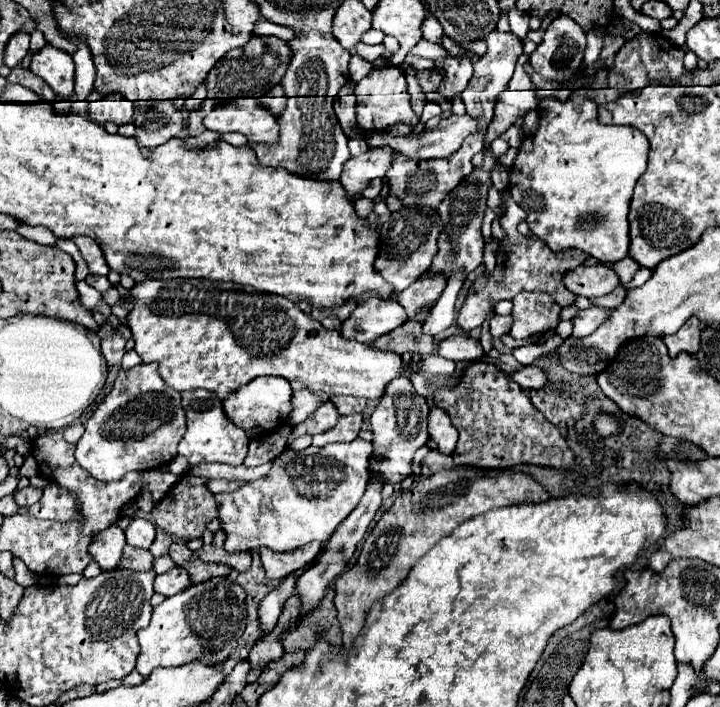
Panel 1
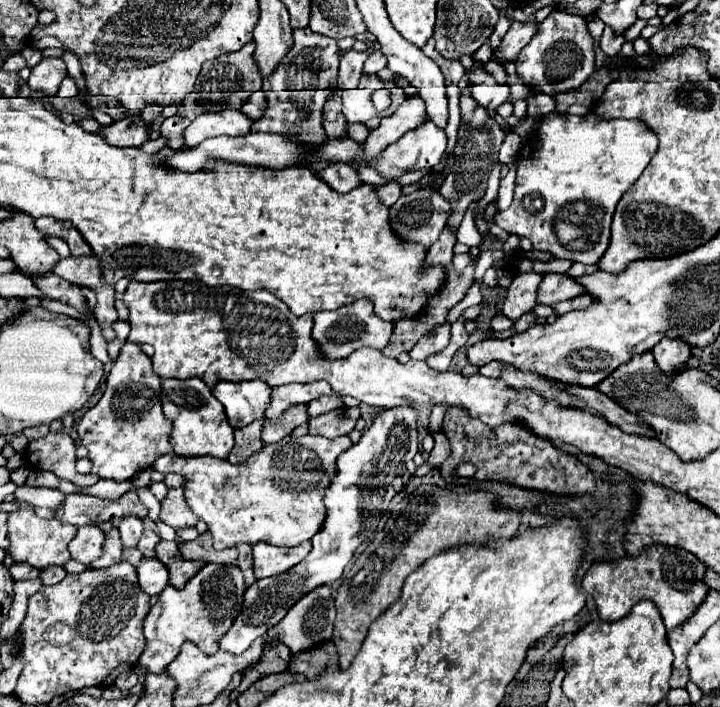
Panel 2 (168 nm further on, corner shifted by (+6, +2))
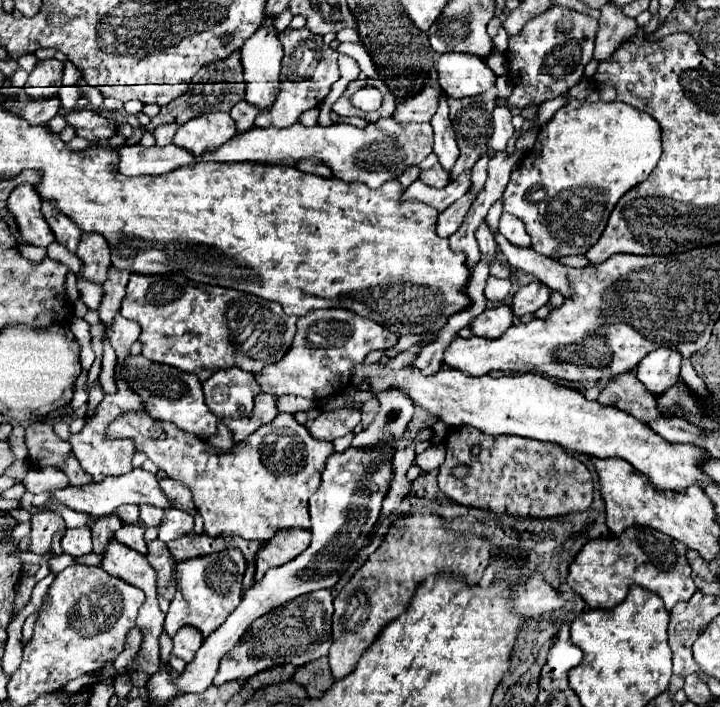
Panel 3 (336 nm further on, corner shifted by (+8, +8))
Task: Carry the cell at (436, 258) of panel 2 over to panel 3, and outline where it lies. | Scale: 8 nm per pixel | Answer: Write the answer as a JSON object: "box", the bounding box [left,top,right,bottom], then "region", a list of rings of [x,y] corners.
{"box":[438,193,474,237],"region":[[[466,193],[456,203],[452,203],[452,207],[448,207],[444,213],[440,213],[440,217],[438,217],[438,235],[440,237],[450,237],[454,231],[458,231],[472,201],[474,201],[474,195]]]}

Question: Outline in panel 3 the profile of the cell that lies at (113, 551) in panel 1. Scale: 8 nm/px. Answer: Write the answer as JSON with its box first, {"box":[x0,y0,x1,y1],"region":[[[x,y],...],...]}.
{"box":[62,529,92,557],"region":[[[66,529],[66,535],[62,537],[62,549],[68,555],[80,557],[86,553],[92,553],[92,539],[90,539],[90,529]]]}

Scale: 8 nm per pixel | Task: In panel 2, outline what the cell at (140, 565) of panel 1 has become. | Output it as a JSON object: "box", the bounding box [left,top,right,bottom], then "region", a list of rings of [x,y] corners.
{"box":[92,529,122,567],"region":[[[112,529],[108,531],[106,535],[106,541],[104,541],[104,553],[98,561],[92,563],[92,567],[112,567],[114,563],[118,563],[122,559],[122,541],[118,537],[118,531]]]}

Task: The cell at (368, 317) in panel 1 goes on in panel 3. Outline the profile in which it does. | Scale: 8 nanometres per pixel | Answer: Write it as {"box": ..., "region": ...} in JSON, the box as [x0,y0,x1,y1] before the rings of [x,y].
{"box":[254,309,398,401],"region":[[[318,309],[310,311],[296,323],[296,335],[288,349],[288,353],[264,367],[262,371],[254,373],[256,383],[260,385],[262,393],[270,395],[300,395],[310,401],[322,401],[322,397],[336,395],[346,387],[354,365],[362,363],[370,351],[388,349],[396,345],[398,337],[372,323],[354,311],[348,309]]]}

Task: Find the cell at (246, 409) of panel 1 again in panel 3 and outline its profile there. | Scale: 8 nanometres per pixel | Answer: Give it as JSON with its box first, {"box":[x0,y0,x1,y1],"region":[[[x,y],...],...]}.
{"box":[202,367,260,419],"region":[[[238,367],[220,369],[202,385],[210,411],[228,419],[244,419],[254,407],[254,397],[260,393],[254,375]]]}

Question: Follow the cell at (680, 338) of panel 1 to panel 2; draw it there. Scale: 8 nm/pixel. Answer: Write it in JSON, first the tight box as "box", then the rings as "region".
{"box":[652,337,690,375],"region":[[[664,337],[658,345],[654,345],[652,349],[654,353],[654,359],[658,363],[658,367],[666,373],[666,375],[672,375],[674,371],[682,369],[684,363],[688,361],[690,357],[690,345],[686,345],[684,339],[670,339],[670,337]]]}

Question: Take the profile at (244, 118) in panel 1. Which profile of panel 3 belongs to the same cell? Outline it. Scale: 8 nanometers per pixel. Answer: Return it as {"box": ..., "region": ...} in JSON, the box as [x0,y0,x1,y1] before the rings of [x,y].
{"box":[172,113,236,157],"region":[[[208,113],[180,125],[172,143],[188,153],[200,157],[216,151],[236,135],[236,125],[228,113]]]}

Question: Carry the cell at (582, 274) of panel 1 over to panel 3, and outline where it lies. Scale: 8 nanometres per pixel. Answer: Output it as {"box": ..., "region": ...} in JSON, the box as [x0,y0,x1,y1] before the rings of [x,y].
{"box":[512,281,550,317],"region":[[[540,281],[530,283],[526,287],[522,287],[514,297],[512,297],[512,313],[516,317],[522,317],[526,313],[534,313],[536,309],[540,309],[542,305],[546,305],[550,299],[550,291],[548,287],[544,287]]]}

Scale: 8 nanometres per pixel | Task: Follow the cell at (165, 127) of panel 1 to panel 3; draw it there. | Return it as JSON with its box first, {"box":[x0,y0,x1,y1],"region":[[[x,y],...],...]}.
{"box":[64,111,116,143],"region":[[[70,111],[64,115],[66,123],[74,127],[76,135],[78,137],[84,137],[88,141],[100,141],[100,143],[106,143],[116,131],[116,125],[112,125],[112,121],[104,119],[102,115],[94,113],[94,111]]]}

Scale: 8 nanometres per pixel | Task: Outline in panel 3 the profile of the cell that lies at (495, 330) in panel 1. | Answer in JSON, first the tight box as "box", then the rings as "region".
{"box":[470,305,512,339],"region":[[[498,305],[482,311],[470,321],[470,331],[476,337],[486,337],[486,339],[500,339],[504,331],[512,325],[512,311],[508,305]]]}

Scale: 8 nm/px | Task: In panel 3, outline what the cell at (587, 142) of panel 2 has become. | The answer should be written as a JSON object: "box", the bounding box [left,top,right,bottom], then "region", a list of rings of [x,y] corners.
{"box":[504,99,660,259],"region":[[[568,99],[568,103],[540,129],[534,149],[524,157],[516,171],[512,171],[504,191],[504,211],[524,221],[534,251],[552,259],[582,255],[600,239],[618,199],[648,179],[660,155],[660,125],[648,113],[620,101],[588,103],[586,99]]]}

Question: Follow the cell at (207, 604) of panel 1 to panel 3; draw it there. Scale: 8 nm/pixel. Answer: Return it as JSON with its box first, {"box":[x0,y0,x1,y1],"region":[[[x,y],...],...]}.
{"box":[164,547,246,637],"region":[[[234,547],[178,563],[176,597],[170,603],[170,611],[164,621],[164,629],[168,631],[168,635],[172,637],[184,625],[194,625],[196,629],[202,631],[204,637],[216,631],[240,603],[244,571],[246,571],[244,555],[240,549]]]}

